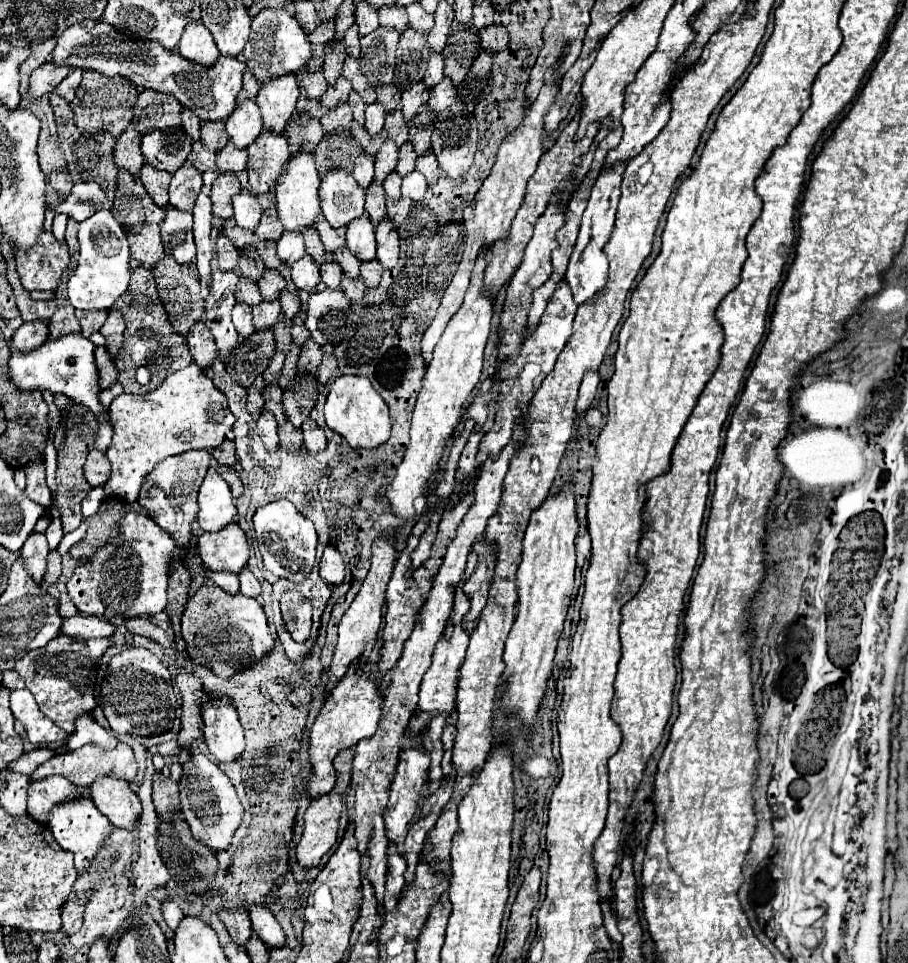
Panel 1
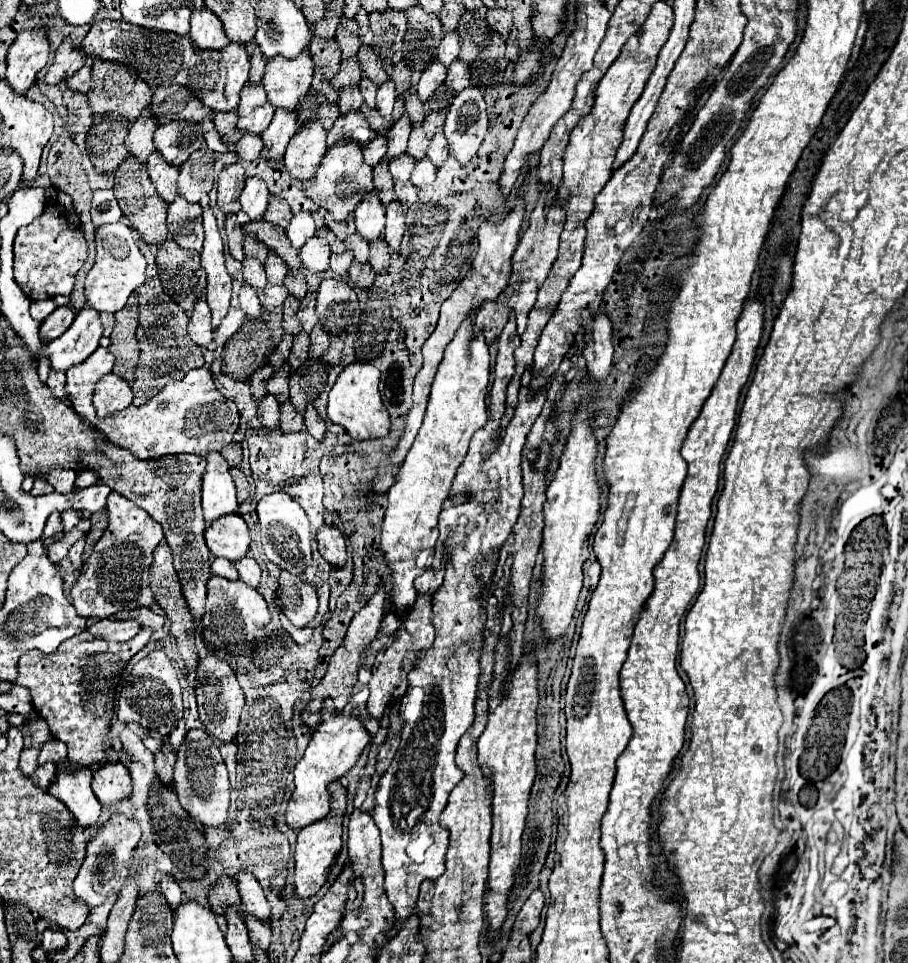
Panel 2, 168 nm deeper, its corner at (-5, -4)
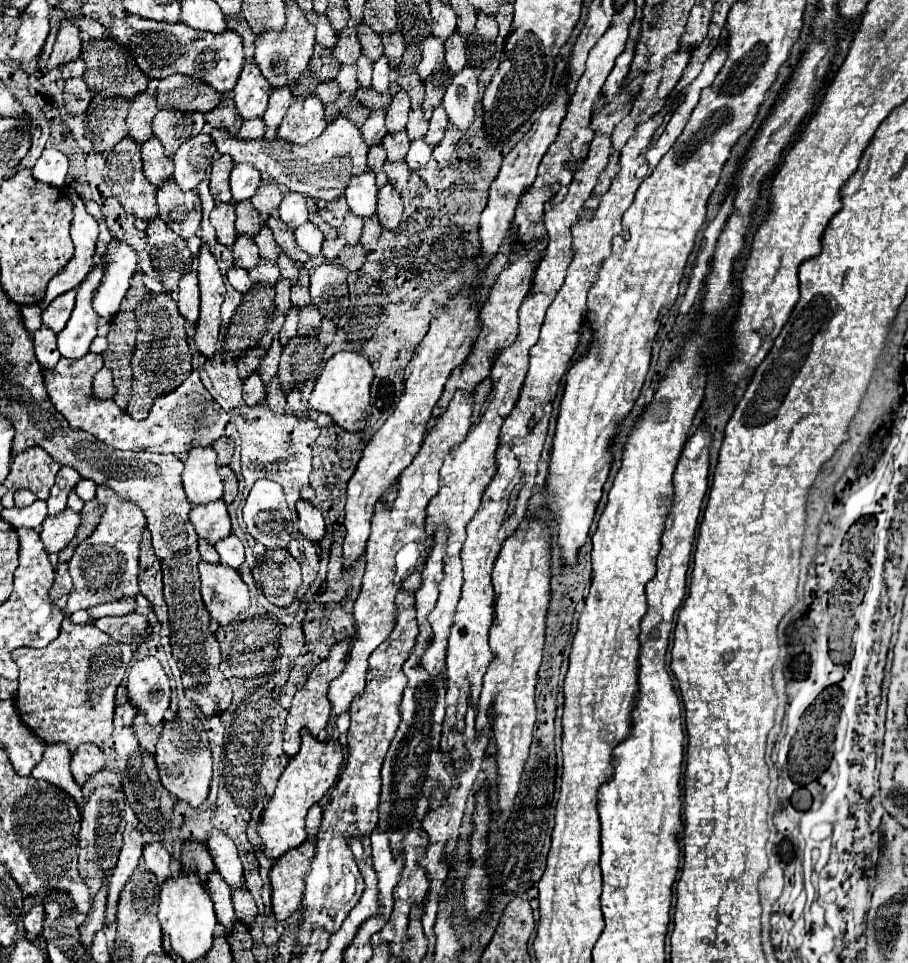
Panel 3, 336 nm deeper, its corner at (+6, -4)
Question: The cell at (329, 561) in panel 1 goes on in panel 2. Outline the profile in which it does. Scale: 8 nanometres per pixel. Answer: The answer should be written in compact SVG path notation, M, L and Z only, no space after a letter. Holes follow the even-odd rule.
M322 523L316 533L318 551L326 561L330 561L332 567L342 567L346 561L346 543L338 527Z

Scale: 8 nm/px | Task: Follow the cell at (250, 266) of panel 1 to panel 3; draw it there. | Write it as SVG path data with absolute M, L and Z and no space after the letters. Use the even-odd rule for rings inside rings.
M249 201L237 203L235 205L235 213L237 213L237 221L235 221L237 233L239 235L249 235L253 239L259 233L259 229L263 227L261 215L253 209L253 205Z

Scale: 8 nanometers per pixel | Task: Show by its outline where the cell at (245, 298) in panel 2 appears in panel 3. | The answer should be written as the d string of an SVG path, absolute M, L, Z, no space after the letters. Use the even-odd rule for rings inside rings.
M231 267L227 271L227 281L233 289L237 289L241 295L245 295L251 287L251 281L249 281L249 275L245 269L239 269L239 267Z

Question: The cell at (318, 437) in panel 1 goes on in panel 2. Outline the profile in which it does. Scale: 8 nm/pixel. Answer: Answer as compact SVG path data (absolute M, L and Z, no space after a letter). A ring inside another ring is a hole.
M308 405L308 407L306 407L304 423L306 423L306 429L308 429L310 435L314 435L316 439L322 439L322 437L324 437L324 433L326 433L326 423L324 423L324 419L316 413L314 405Z

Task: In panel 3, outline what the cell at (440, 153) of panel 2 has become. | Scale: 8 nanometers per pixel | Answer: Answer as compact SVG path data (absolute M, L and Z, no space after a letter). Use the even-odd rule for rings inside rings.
M439 105L435 111L433 111L433 117L429 121L429 131L425 135L425 141L435 147L441 139L443 139L443 133L447 129L447 115L445 115L445 109Z

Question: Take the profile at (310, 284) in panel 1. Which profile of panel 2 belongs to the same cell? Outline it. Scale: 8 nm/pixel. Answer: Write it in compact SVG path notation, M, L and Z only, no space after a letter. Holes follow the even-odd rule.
M312 237L310 241L306 241L306 245L300 249L300 257L302 257L302 267L308 269L310 273L318 275L318 273L324 273L330 263L328 263L328 257L330 257L330 243L326 239L320 239L320 237Z

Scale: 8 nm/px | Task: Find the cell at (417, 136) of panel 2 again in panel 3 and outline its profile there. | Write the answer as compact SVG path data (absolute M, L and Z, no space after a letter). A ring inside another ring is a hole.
M421 107L419 109L411 109L409 111L409 123L407 123L407 137L409 137L409 141L413 141L413 139L423 139L425 137L425 131L427 131L427 119L423 117L423 111L421 111Z

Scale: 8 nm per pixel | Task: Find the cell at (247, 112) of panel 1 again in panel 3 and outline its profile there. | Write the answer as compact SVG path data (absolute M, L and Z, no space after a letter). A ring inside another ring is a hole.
M247 63L237 79L233 89L233 101L243 119L263 117L269 99L269 83L261 77L261 71L255 63Z

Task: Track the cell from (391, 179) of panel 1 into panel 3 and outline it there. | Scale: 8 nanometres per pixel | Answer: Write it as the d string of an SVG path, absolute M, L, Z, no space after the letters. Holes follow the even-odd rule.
M401 131L397 135L385 135L381 145L387 151L387 161L403 163L405 155L407 155L407 149L409 149L409 139L407 139L405 131Z

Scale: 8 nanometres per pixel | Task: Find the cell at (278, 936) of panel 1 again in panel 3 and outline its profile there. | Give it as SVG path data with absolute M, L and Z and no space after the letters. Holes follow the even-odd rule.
M213 829L207 841L207 849L215 861L217 871L225 879L225 883L231 889L241 889L245 885L245 877L243 877L243 865L239 861L235 843L221 831Z

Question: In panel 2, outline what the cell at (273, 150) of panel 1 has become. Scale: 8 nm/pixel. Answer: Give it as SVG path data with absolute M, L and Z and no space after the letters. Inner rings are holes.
M276 109L272 123L262 133L264 147L268 149L268 157L270 159L276 159L276 157L284 155L284 151L288 147L288 141L296 133L296 127L298 127L298 117L296 117L294 111Z

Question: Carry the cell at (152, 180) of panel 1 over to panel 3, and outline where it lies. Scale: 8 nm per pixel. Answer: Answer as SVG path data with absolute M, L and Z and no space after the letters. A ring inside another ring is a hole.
M151 137L141 145L141 157L143 157L143 173L155 187L161 187L165 179L173 175L173 161L163 153L163 147L155 137Z

